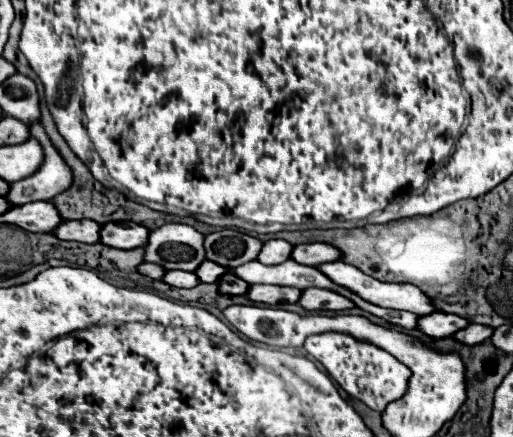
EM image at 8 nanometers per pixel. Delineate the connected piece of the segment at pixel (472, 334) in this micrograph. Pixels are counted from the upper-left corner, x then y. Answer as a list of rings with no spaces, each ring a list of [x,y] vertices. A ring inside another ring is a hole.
[[[468,324],[464,330],[456,332],[454,340],[468,344],[468,346],[474,346],[474,344],[482,344],[484,340],[488,340],[490,334],[492,334],[492,328],[480,328],[480,324],[476,324],[476,326]]]

